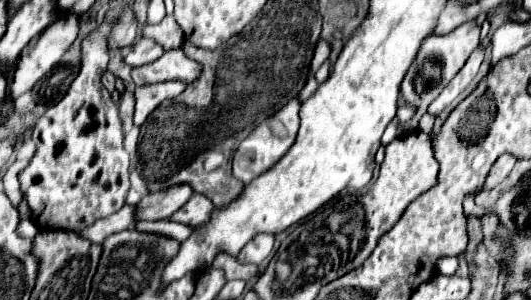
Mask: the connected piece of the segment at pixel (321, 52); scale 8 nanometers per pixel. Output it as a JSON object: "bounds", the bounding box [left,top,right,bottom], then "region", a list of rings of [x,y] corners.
{"bounds":[311,39,331,69],"region":[[[319,39],[317,47],[315,47],[315,55],[313,55],[313,61],[311,61],[311,69],[319,69],[327,59],[329,59],[329,53],[331,53],[331,45],[329,41],[325,39]]]}

